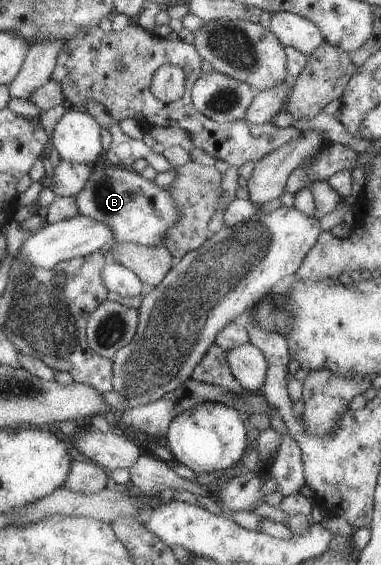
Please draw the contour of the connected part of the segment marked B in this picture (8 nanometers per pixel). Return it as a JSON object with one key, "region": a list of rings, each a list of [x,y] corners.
{"region":[[[103,160],[91,165],[91,174],[84,189],[77,195],[79,213],[107,223],[115,233],[113,242],[134,242],[156,246],[156,240],[167,236],[170,227],[182,214],[173,195],[156,182],[145,180],[129,168],[106,164]]]}

